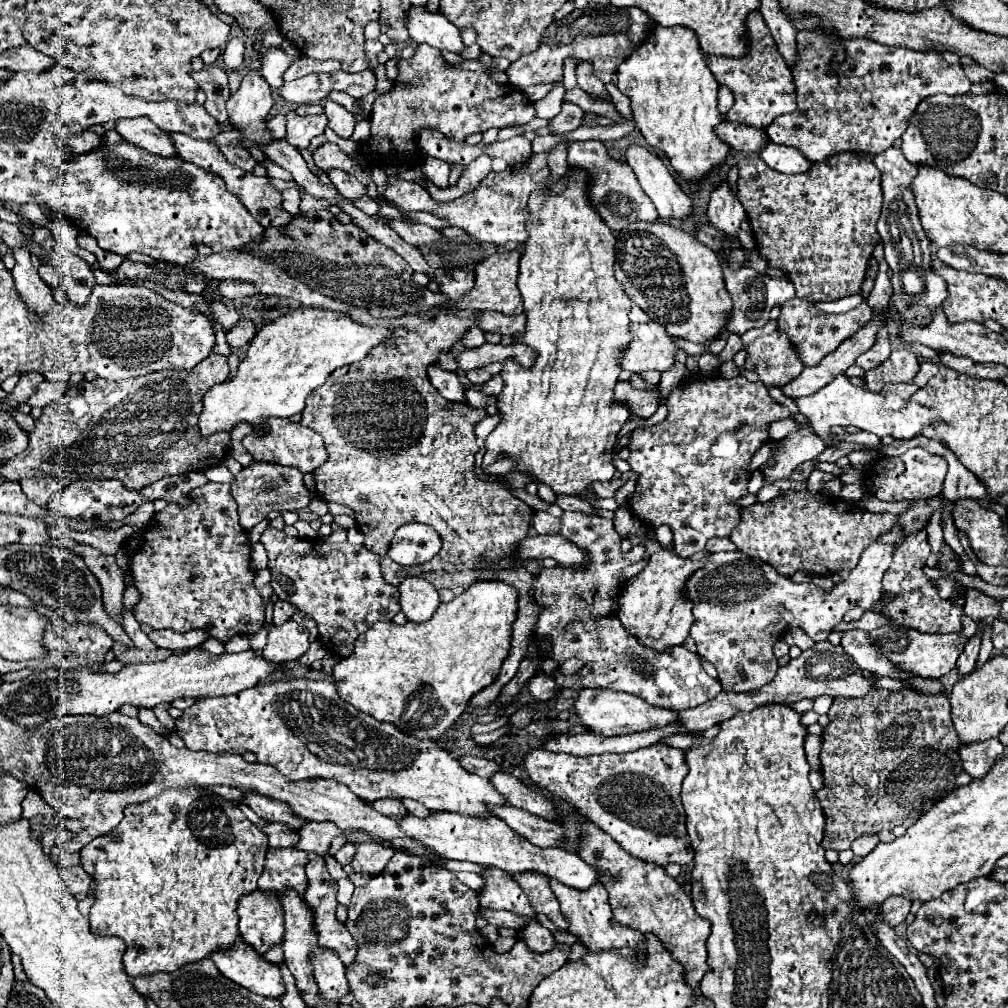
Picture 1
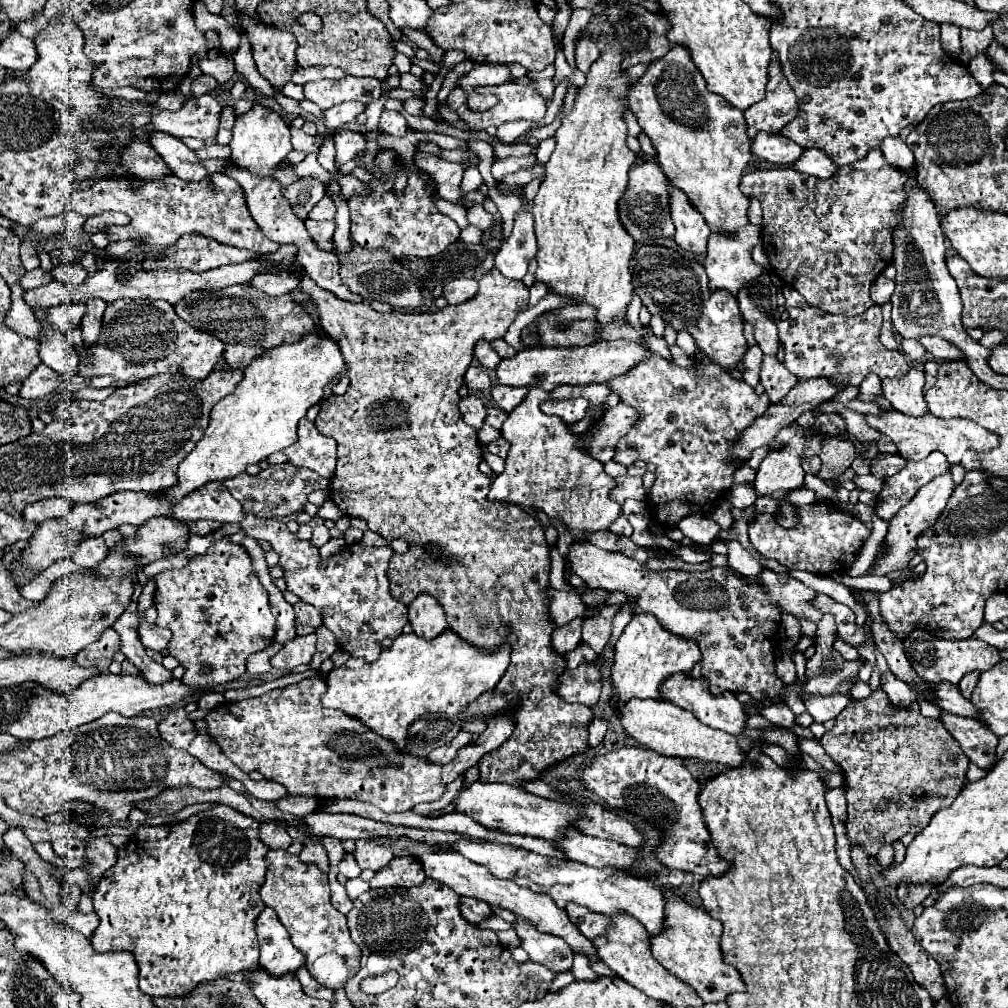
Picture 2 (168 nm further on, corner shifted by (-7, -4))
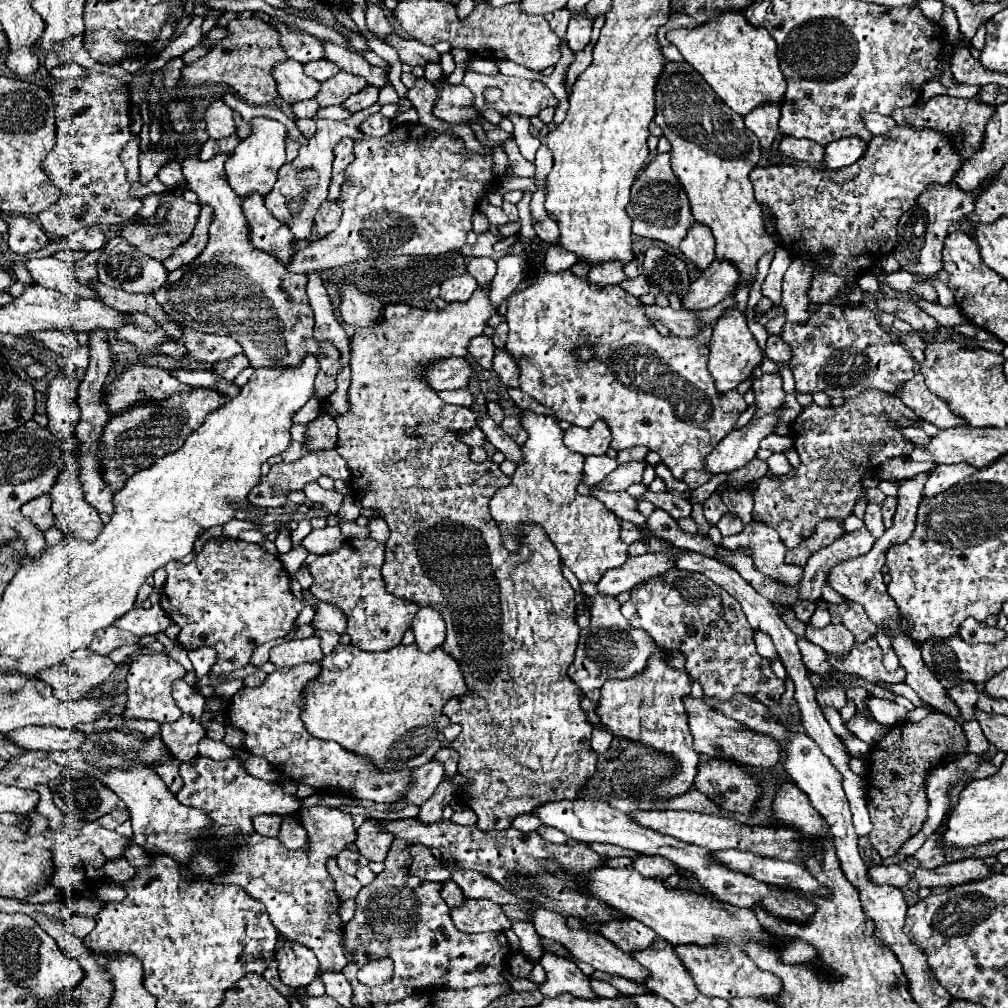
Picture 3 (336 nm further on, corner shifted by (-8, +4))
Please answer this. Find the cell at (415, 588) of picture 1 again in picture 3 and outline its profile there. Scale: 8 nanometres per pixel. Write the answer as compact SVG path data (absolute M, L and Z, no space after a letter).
M420 608L412 622L412 632L416 638L416 646L422 652L432 652L444 644L446 626L442 616L434 608Z

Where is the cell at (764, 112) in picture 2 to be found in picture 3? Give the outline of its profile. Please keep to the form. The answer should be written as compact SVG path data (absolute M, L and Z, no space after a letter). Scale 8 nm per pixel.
M772 104L752 110L744 118L744 124L758 136L760 146L768 148L778 134L778 120L780 120L780 104Z

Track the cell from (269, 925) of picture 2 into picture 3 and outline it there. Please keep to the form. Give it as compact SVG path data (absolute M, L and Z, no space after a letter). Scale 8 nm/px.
M278 938L274 956L278 962L280 980L290 988L306 988L310 982L316 980L320 972L316 956L312 956L312 952L302 944Z

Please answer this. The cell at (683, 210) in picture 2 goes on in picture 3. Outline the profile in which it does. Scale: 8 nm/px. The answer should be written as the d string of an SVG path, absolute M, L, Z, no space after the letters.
M694 224L688 232L688 236L680 244L680 252L700 270L708 268L714 260L714 240L710 236L710 230L704 224Z

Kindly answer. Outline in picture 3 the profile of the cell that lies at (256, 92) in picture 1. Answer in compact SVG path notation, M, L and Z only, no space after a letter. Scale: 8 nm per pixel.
M254 118L250 124L254 128L254 134L242 140L236 146L234 154L226 160L226 180L228 184L232 184L236 196L242 198L248 196L248 192L258 192L260 196L266 196L274 188L280 166L286 162L286 128L278 120L270 118Z

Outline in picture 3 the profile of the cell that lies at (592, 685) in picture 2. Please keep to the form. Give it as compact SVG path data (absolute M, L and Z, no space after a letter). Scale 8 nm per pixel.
M582 584L582 592L592 596L590 624L588 624L588 628L580 630L576 658L574 658L572 666L568 668L568 676L582 690L582 694L588 700L598 702L604 682L626 680L626 678L640 674L646 668L648 658L658 648L656 648L652 636L648 636L648 632L644 632L642 628L632 628L628 624L628 620L620 612L620 602L614 596L600 594L596 584Z

